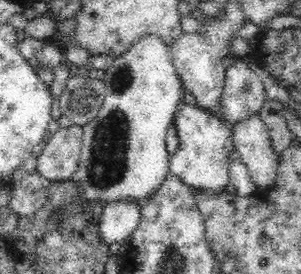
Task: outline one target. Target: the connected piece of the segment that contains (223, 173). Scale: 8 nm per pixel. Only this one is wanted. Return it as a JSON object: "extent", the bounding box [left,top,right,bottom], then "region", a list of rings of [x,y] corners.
{"extent":[170,103,235,192],"region":[[[179,103],[171,122],[175,125],[179,137],[177,152],[170,156],[170,172],[179,177],[189,188],[200,192],[225,191],[229,184],[228,156],[235,150],[231,127],[217,114],[210,114],[195,105]]]}

